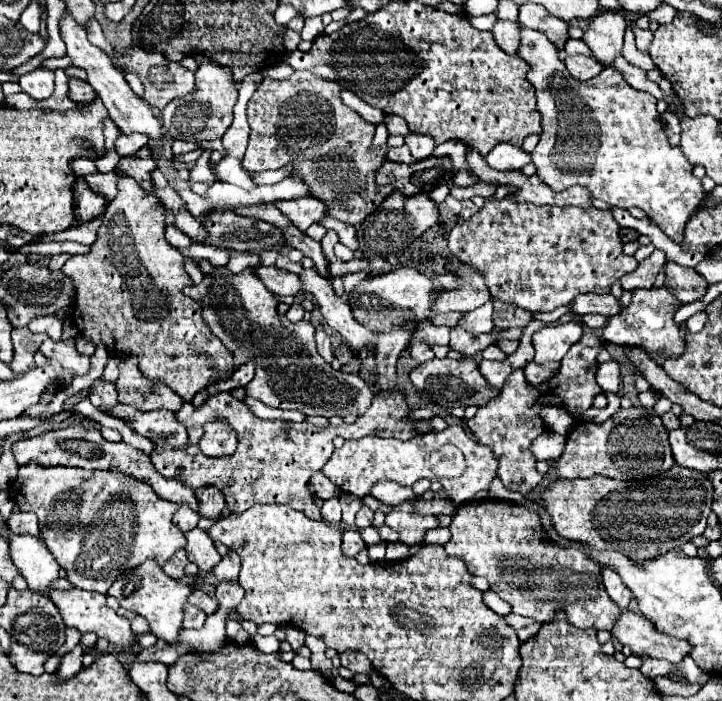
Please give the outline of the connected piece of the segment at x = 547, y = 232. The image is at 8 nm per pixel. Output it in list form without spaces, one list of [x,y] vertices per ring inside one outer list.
[[[505,197],[501,201],[487,199],[485,207],[477,215],[473,215],[465,223],[455,225],[451,229],[451,233],[449,233],[449,249],[453,251],[455,257],[461,259],[461,263],[477,269],[483,275],[485,285],[487,285],[487,289],[491,291],[491,295],[495,299],[505,301],[505,303],[513,303],[513,305],[517,305],[517,307],[521,307],[525,311],[531,311],[531,313],[535,313],[535,311],[553,311],[553,309],[557,309],[561,305],[571,303],[571,299],[575,299],[577,295],[583,295],[583,293],[605,293],[615,283],[615,279],[623,277],[629,271],[635,271],[635,267],[637,267],[637,261],[623,253],[623,243],[619,239],[619,225],[617,225],[617,221],[613,219],[613,215],[609,211],[595,209],[595,207],[591,207],[589,211],[583,211],[581,207],[557,207],[557,205],[541,205],[539,207],[539,205],[533,205],[533,203],[513,203],[509,197]]]

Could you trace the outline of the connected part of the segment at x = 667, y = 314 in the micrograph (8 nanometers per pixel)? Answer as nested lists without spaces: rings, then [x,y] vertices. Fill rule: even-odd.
[[[651,287],[651,289],[637,289],[627,309],[619,315],[607,317],[605,327],[601,329],[603,339],[615,345],[639,345],[647,353],[665,349],[667,357],[683,353],[685,341],[679,335],[679,325],[673,323],[673,313],[681,307],[681,303],[665,289],[665,287]]]

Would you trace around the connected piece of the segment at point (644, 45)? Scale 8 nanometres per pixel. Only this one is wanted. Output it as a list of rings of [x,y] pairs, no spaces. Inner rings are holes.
[[[633,23],[633,29],[635,29],[635,37],[637,37],[637,49],[641,53],[647,53],[649,51],[649,45],[651,45],[651,39],[653,39],[653,33],[649,29],[635,27],[635,23]]]

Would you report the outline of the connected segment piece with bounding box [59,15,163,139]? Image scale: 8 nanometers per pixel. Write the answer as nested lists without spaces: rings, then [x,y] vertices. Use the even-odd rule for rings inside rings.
[[[63,15],[59,19],[59,29],[61,29],[61,37],[67,45],[67,55],[73,61],[73,65],[83,67],[87,71],[87,83],[97,91],[97,95],[101,97],[103,105],[109,111],[109,117],[115,121],[115,125],[121,129],[121,133],[143,133],[149,139],[161,139],[161,125],[157,121],[157,117],[153,115],[151,107],[147,103],[143,103],[143,99],[139,99],[129,83],[125,81],[123,73],[111,63],[111,59],[107,57],[107,53],[95,45],[89,43],[87,39],[87,31],[83,27],[79,27],[69,15]]]

